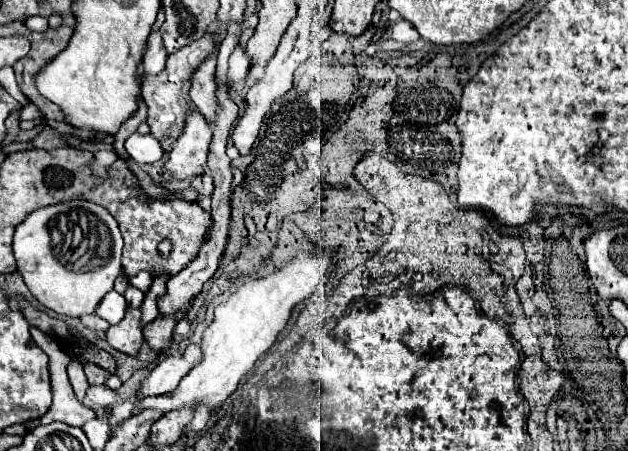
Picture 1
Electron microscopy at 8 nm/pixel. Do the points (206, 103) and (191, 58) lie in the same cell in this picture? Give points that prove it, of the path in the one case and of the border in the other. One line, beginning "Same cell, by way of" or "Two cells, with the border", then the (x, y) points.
Two cells, with the border (196, 109), (193, 101), (190, 101), (191, 78), (195, 70), (203, 63), (203, 60), (214, 52), (216, 46), (215, 35)

